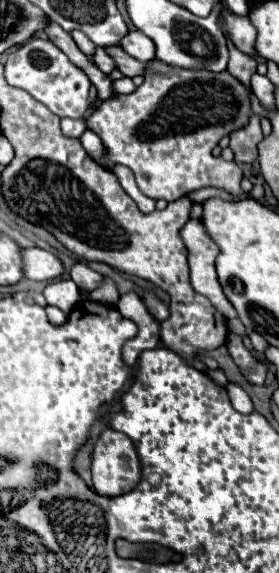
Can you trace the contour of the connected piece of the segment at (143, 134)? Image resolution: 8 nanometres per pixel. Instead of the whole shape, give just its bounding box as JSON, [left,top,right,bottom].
[87,60,251,200]

